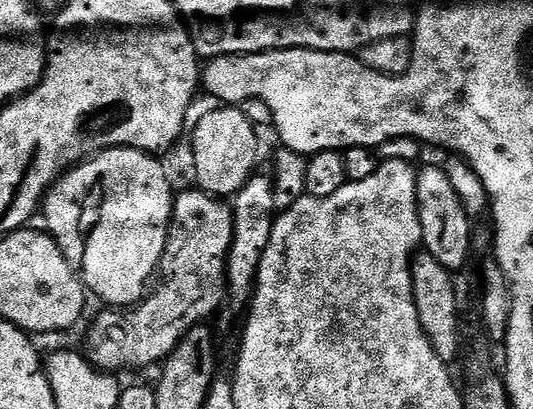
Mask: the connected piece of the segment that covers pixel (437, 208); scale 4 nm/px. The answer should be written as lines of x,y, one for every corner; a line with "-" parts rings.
440,165
420,167
417,170
415,192
424,249
431,256
435,256
435,260
439,260
443,268
458,272
457,270
464,268
465,261
469,258
469,246
471,250
471,243
475,238
475,233
469,227
470,214
463,208
463,204
459,204
459,195
451,185
447,172

